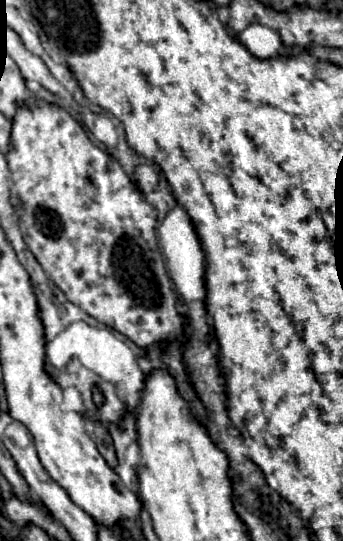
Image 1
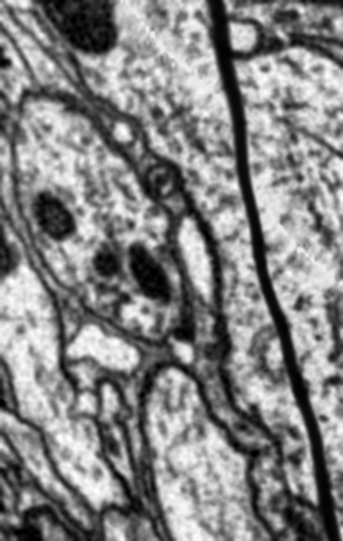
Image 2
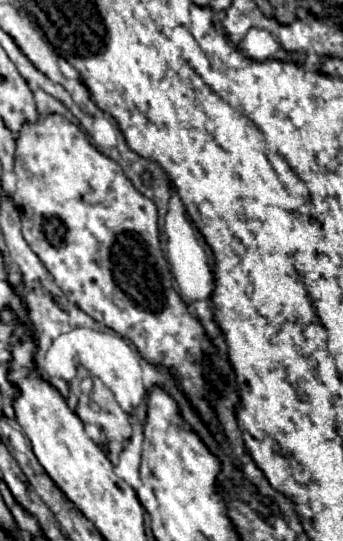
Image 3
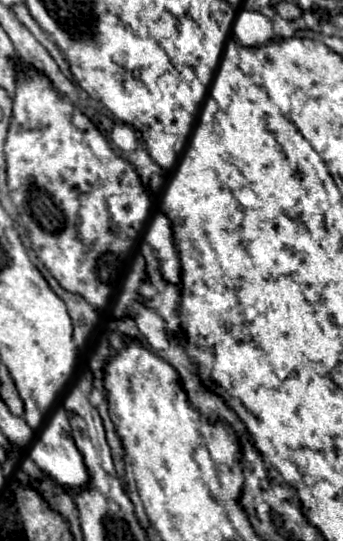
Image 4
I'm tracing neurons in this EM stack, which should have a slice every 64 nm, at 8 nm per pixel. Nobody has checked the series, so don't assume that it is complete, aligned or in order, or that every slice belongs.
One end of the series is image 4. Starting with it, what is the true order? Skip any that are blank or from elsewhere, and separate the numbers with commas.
4, 2, 1, 3

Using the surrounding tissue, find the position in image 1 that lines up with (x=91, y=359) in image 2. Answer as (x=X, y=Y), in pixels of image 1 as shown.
(x=78, y=355)

